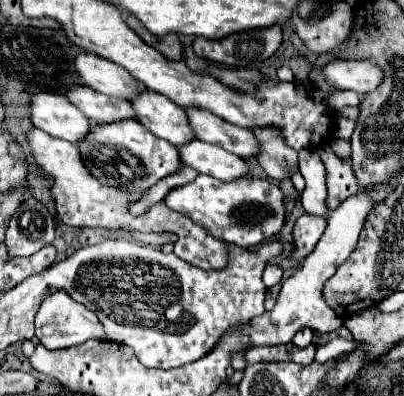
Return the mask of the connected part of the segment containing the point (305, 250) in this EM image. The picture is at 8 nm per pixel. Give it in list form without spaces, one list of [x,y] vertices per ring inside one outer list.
[[[303,215],[297,219],[295,227],[293,227],[293,251],[291,251],[291,259],[305,259],[313,247],[317,245],[319,237],[325,231],[327,221],[323,217],[313,217],[313,215]]]

